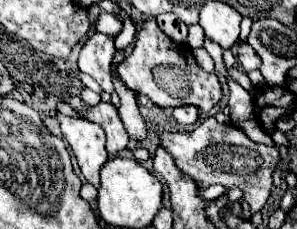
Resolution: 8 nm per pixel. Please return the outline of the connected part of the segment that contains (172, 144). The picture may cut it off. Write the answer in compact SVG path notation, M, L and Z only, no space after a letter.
M206 117L192 131L160 133L160 145L172 153L180 171L192 177L200 189L214 183L220 183L226 189L238 187L244 191L244 199L252 213L258 213L268 201L272 191L272 171L280 161L280 153L276 147L250 141L236 125L218 123L214 117Z

